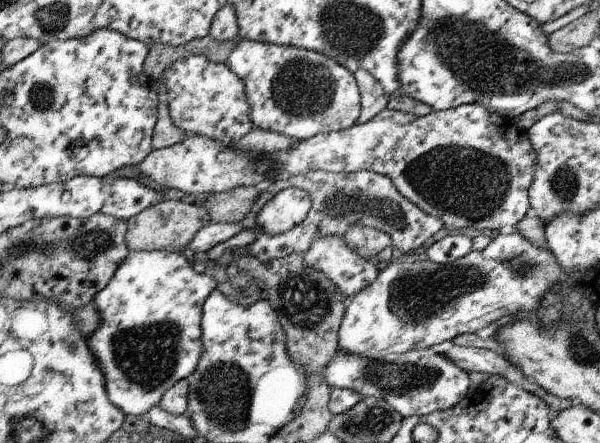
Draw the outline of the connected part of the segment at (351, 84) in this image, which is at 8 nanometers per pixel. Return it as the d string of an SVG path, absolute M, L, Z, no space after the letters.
M239 36L239 43L231 51L226 65L245 81L245 94L251 107L251 121L254 128L302 141L321 133L351 128L355 126L360 115L361 99L354 73L317 51L252 41Z

